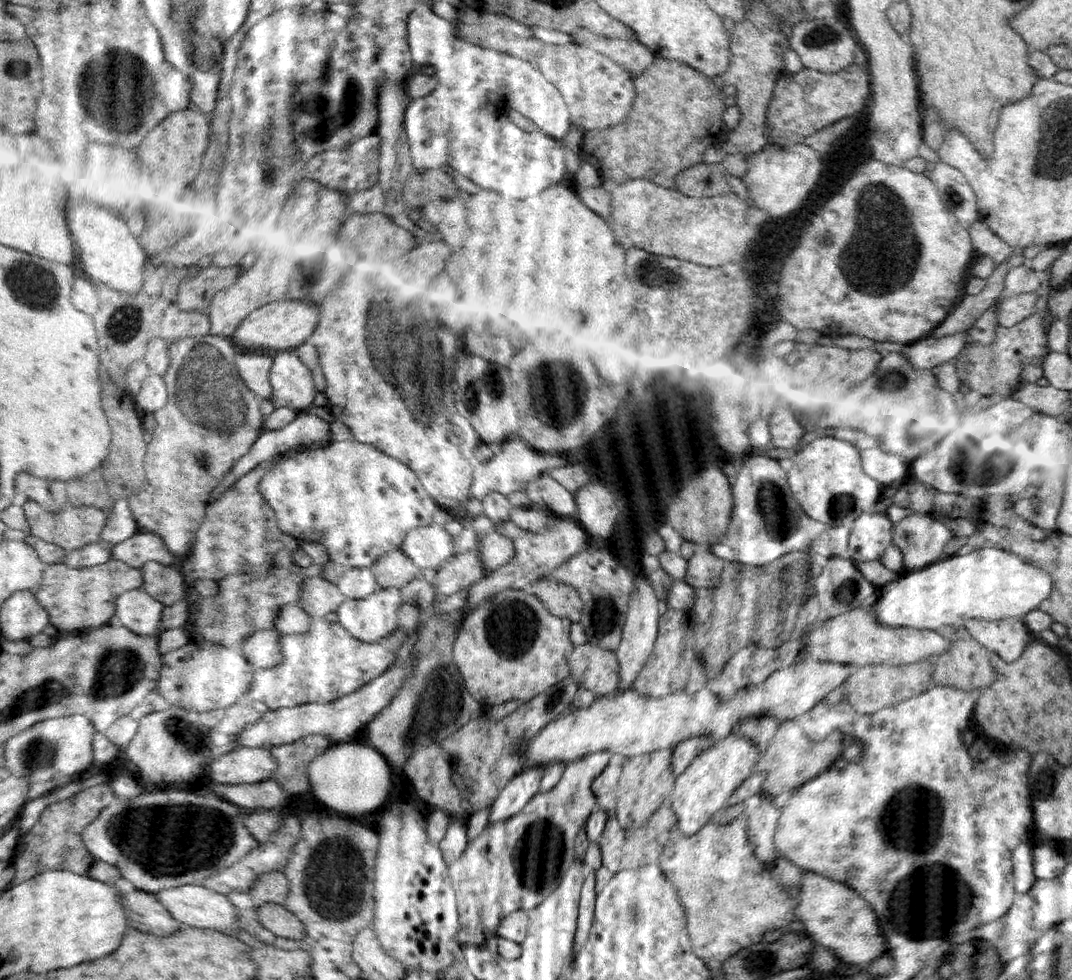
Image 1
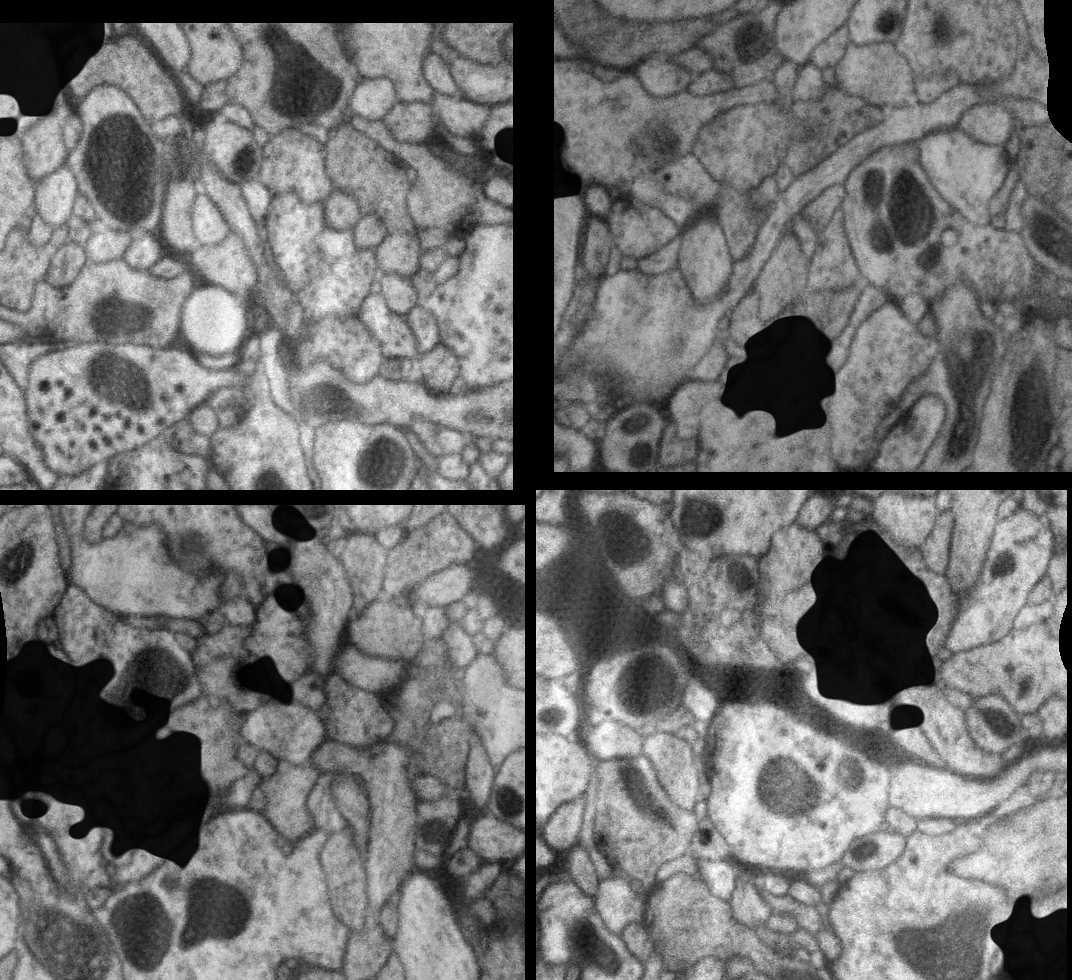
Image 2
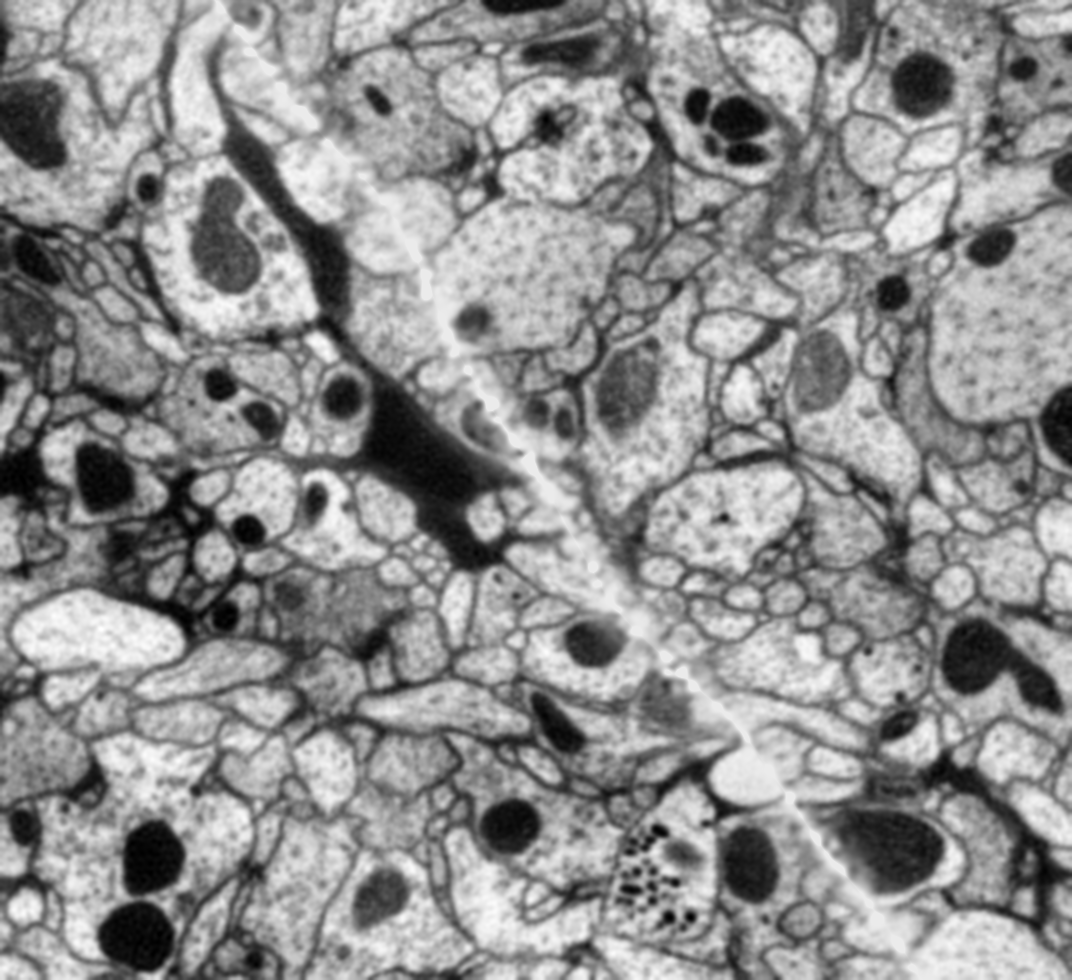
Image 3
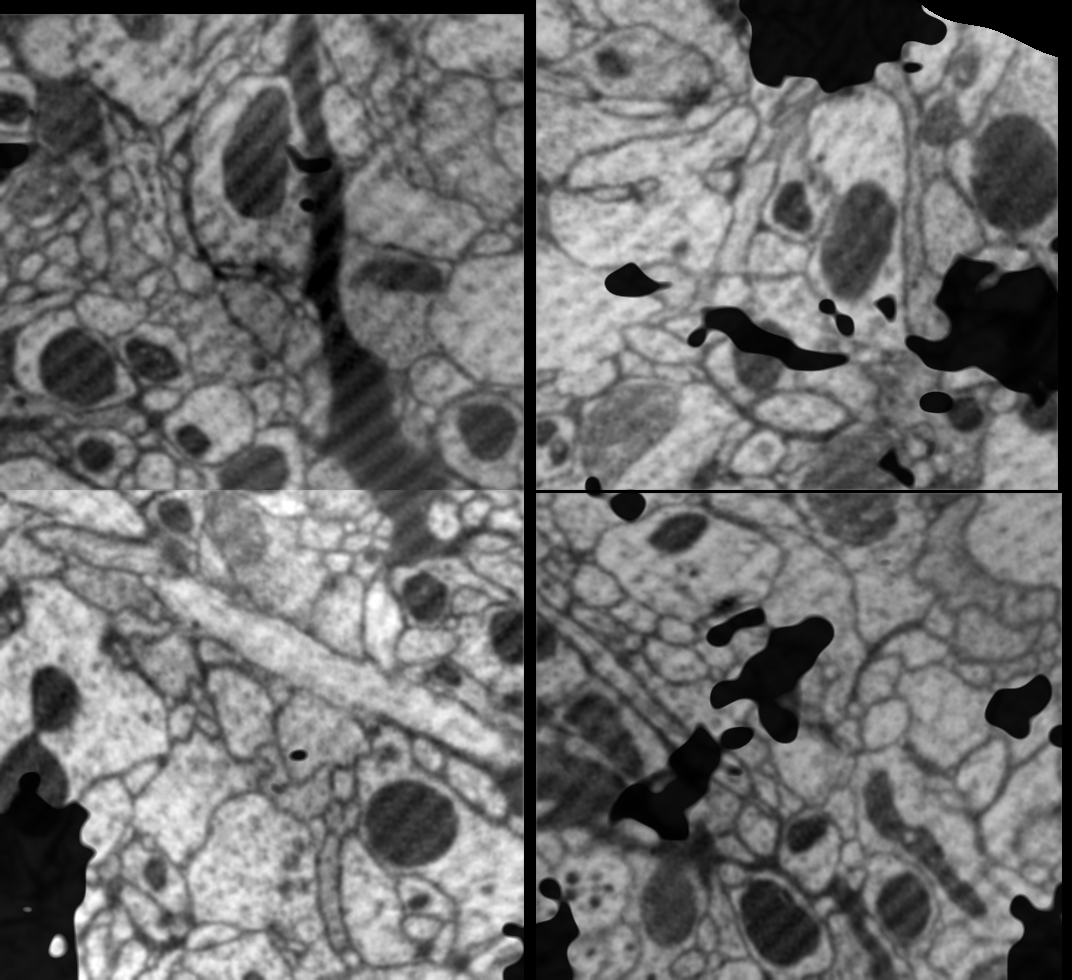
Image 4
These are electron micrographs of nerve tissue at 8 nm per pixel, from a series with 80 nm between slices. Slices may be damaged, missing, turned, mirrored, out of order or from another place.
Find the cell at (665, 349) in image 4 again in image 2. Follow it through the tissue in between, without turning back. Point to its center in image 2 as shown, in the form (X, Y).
(746, 328)

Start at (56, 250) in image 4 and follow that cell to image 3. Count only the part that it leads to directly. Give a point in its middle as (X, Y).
(61, 363)

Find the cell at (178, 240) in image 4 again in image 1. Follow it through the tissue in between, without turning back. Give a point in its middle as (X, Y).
(961, 318)

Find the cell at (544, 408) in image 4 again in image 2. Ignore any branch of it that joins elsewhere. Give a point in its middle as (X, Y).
(672, 451)

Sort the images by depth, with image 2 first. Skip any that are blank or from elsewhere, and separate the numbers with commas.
2, 3, 1, 4

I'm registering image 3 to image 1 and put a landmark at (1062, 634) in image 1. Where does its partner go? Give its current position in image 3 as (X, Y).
(2, 688)

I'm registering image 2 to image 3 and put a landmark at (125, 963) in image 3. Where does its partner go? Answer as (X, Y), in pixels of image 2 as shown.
(118, 947)

